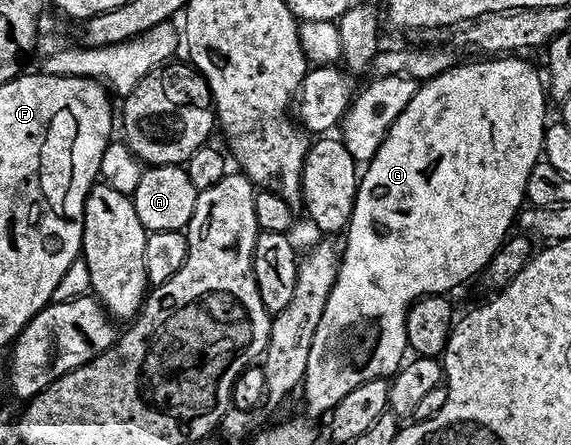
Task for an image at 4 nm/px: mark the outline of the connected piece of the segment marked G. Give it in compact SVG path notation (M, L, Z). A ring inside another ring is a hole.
M486 57L481 60L483 63L466 63L463 67L455 65L450 70L440 73L435 79L425 80L412 97L412 101L408 101L404 113L400 113L400 117L396 117L396 121L388 129L376 157L372 157L372 161L365 164L358 181L350 225L344 232L346 248L341 248L338 275L335 277L335 283L331 285L323 316L320 317L315 337L312 338L312 345L308 350L306 375L300 384L300 392L302 391L303 397L306 398L308 414L325 416L333 411L340 397L352 393L356 385L393 376L408 355L406 314L410 304L424 298L425 295L446 295L453 287L468 282L473 275L475 278L486 268L488 261L511 234L518 213L524 206L528 173L532 173L534 166L543 158L542 138L548 126L548 119L545 119L548 95L544 90L543 76L541 74L538 76L537 69L522 59L525 58Z

